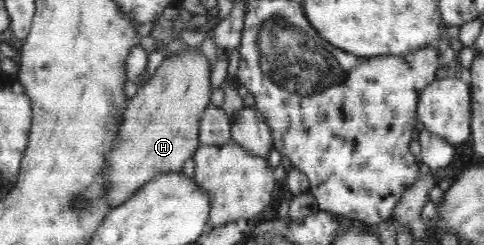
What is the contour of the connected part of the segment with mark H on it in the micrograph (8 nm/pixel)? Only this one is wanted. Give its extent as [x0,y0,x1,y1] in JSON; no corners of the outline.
[107,47,211,209]

